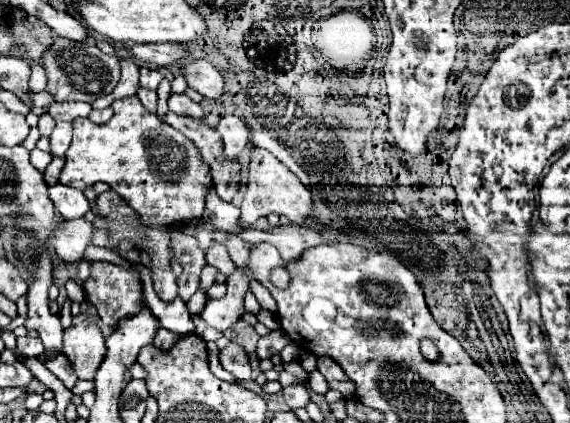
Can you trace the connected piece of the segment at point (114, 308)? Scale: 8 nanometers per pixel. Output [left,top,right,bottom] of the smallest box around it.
[83,262,143,326]

